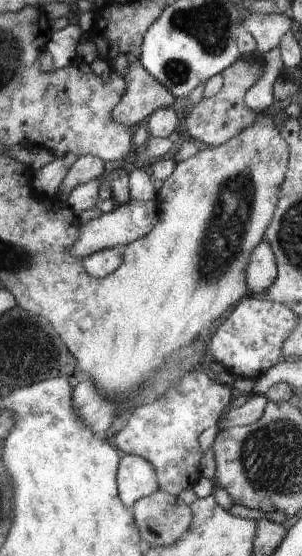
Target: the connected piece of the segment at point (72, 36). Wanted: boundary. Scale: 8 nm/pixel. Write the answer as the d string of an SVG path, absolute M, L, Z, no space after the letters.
M74 19L63 29L51 33L45 48L50 52L50 56L52 56L58 69L68 67L72 58L77 55L76 46L79 44L82 33L80 25Z

